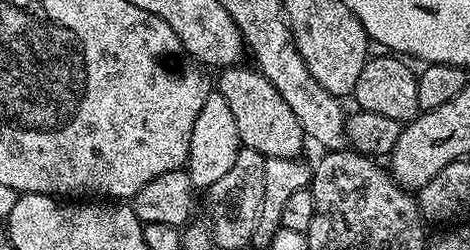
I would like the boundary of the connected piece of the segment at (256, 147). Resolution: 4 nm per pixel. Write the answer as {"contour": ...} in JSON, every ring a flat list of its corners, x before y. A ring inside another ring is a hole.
{"contour":[[244,63,230,65,228,68,221,70,217,74,218,85,216,81,216,91,224,97,225,102,229,104,229,110,232,111,233,118,236,119,236,126,239,132,241,144,252,151,260,151,260,155,267,157,293,157,297,158,298,153,302,149,302,144,307,144,308,138,305,131,300,127,300,119,296,119,292,107,288,107,288,103,284,103,284,95,280,95,280,91,276,91,276,87,272,87,272,83,268,83,268,79,259,73,257,68,249,67]]}

